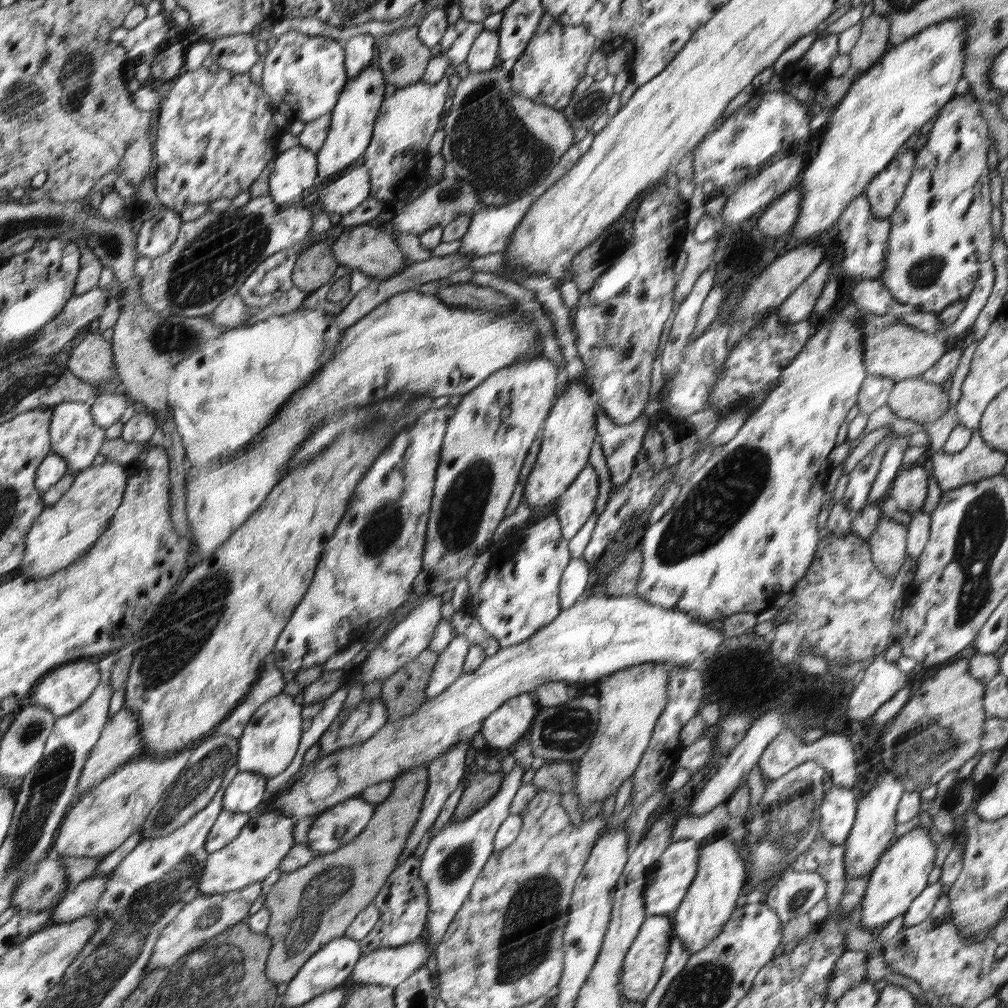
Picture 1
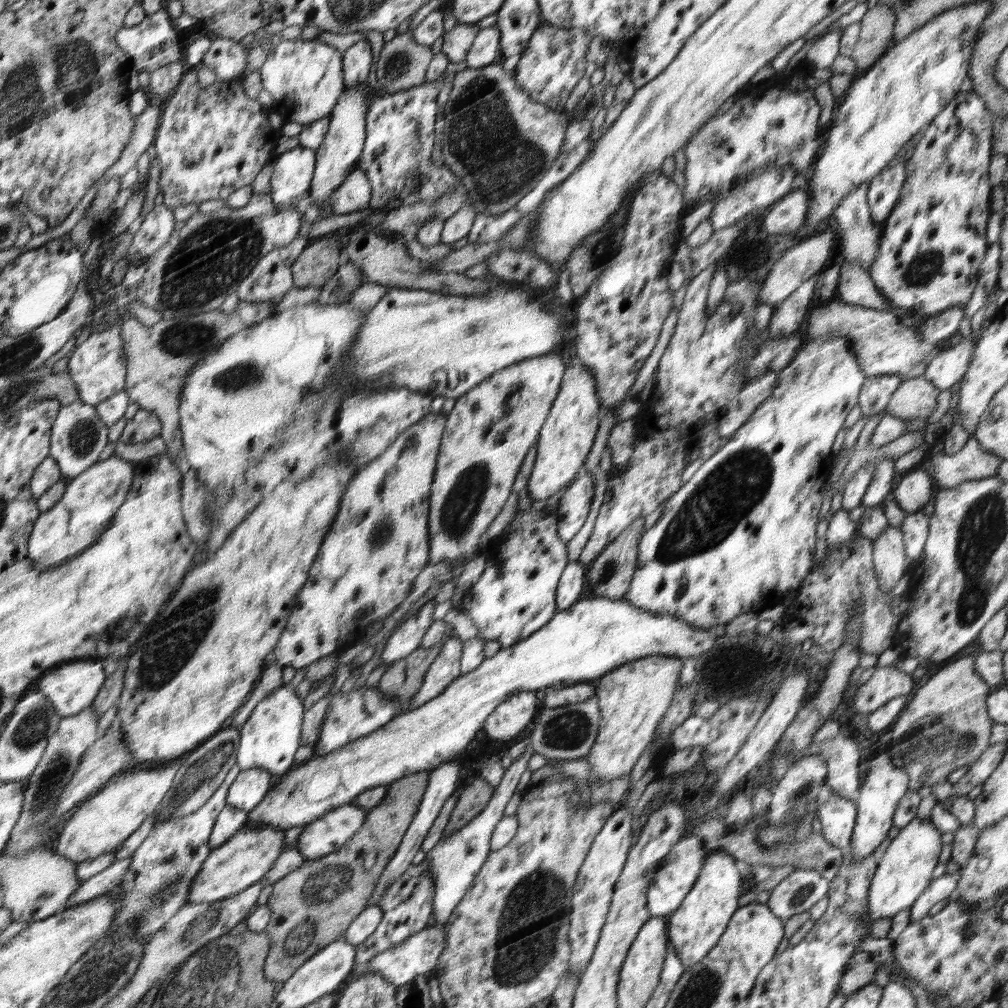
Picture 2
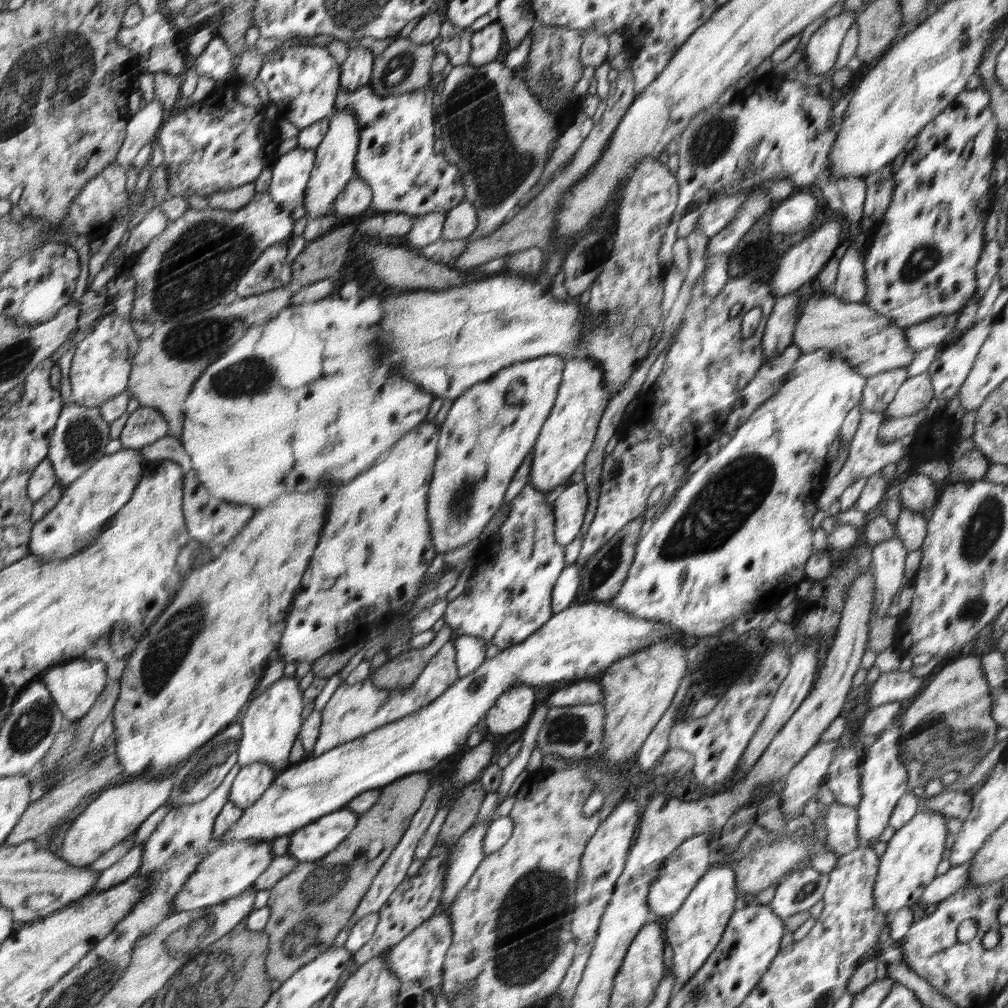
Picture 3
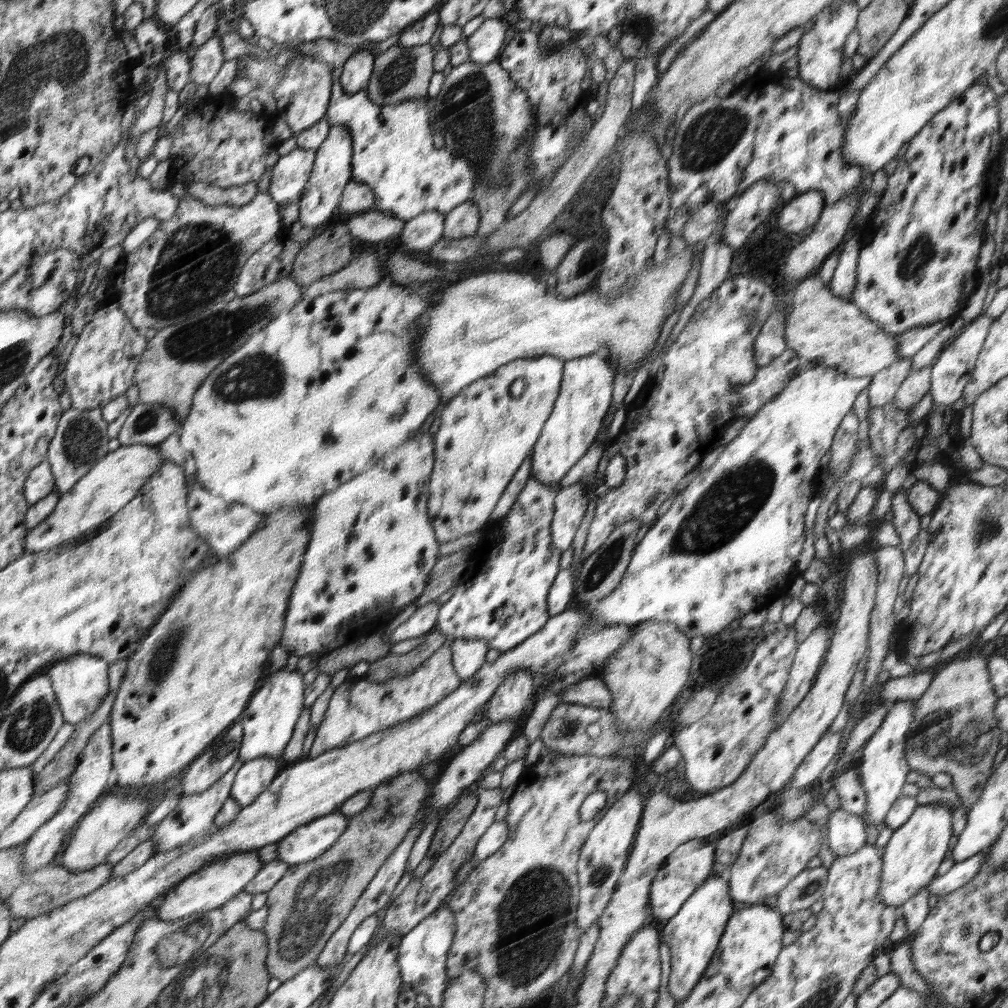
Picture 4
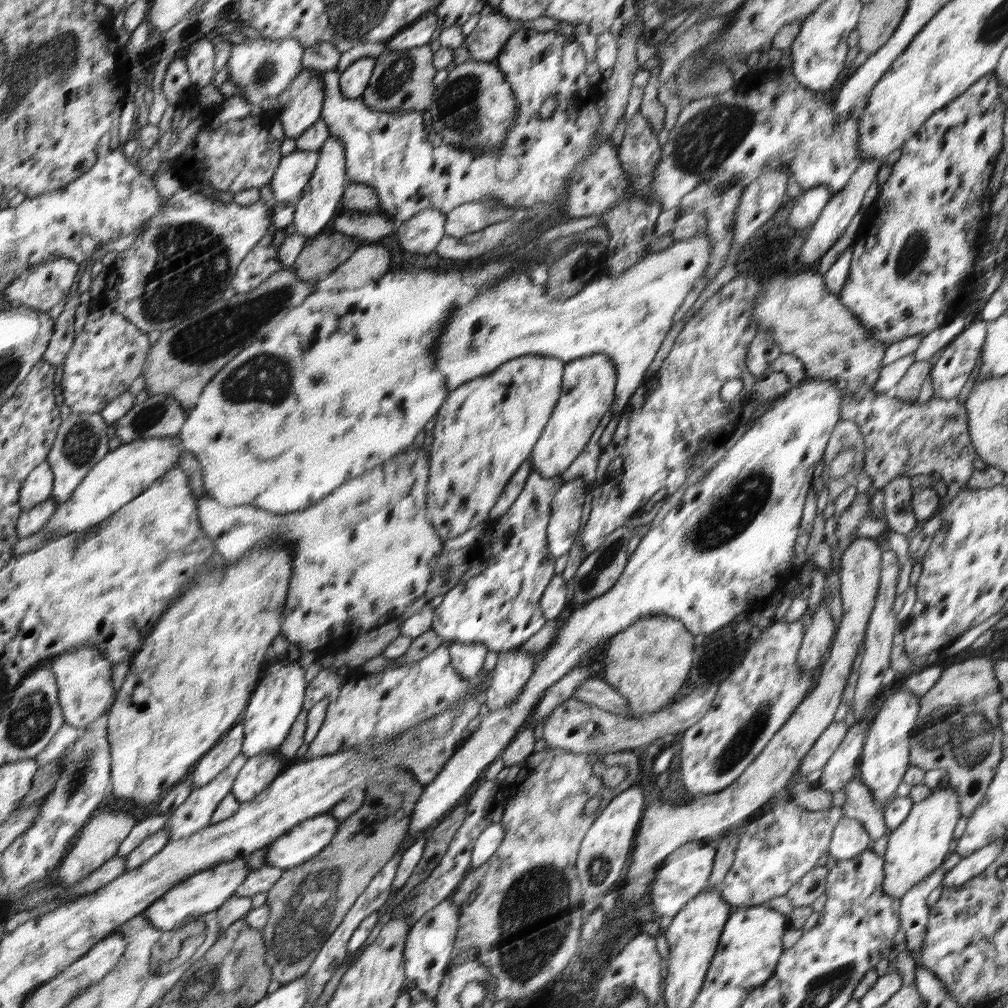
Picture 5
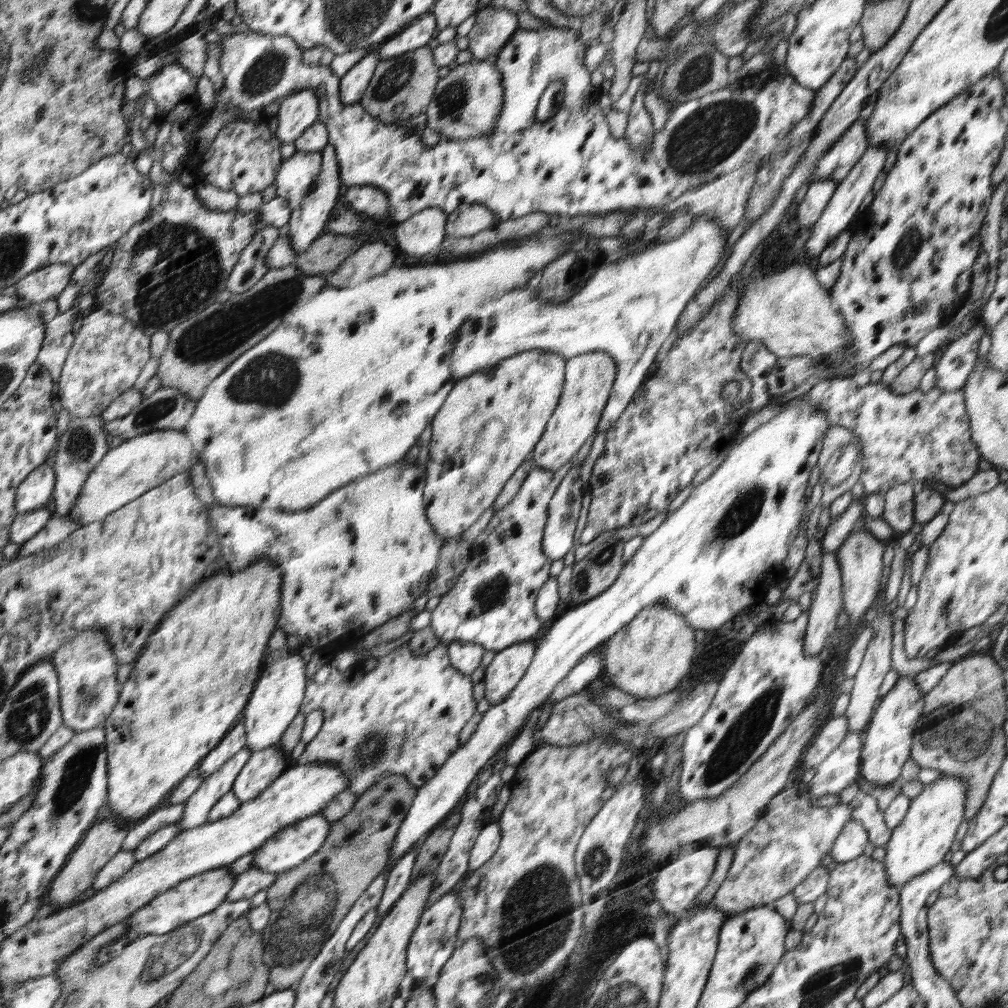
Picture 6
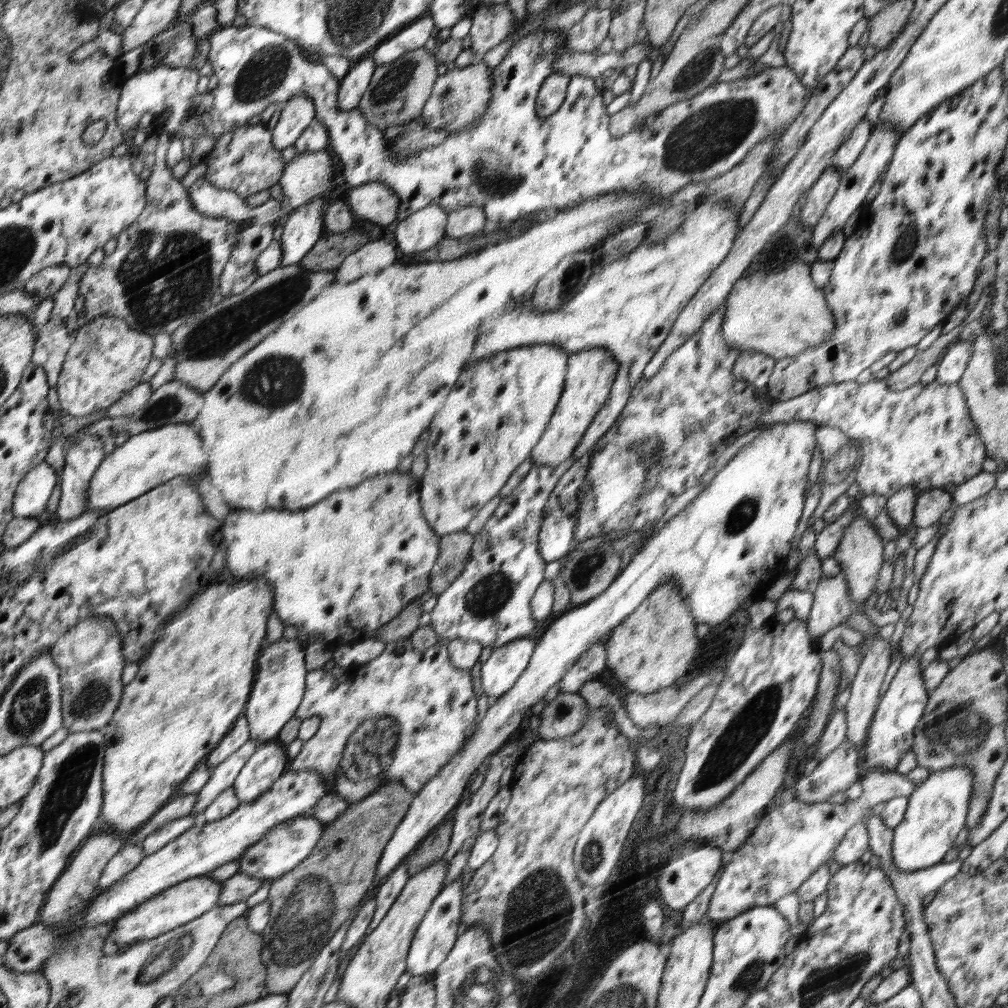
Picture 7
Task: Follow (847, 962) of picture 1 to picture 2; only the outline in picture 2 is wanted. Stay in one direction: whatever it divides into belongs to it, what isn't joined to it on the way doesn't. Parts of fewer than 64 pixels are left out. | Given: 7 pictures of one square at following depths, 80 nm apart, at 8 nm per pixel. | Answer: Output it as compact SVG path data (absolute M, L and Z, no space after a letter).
M857 951L848 960L844 976L841 976L837 994L842 993L847 997L853 992L860 990L864 985L874 982L877 969L876 962L872 960L872 954Z

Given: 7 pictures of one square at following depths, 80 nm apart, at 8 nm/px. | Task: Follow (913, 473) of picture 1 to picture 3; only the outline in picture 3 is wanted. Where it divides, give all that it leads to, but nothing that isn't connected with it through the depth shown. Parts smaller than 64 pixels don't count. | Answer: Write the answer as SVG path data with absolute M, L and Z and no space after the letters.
M913 474L906 478L904 487L899 494L902 506L916 513L926 512L936 504L940 490L925 474Z

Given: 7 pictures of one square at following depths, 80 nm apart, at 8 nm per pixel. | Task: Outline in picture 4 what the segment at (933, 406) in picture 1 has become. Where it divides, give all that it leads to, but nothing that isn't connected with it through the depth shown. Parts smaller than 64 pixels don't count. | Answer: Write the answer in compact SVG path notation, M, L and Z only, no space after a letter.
M932 365L924 366L922 370L911 370L892 400L900 410L910 412L914 405L924 400L925 394L930 391L931 371Z

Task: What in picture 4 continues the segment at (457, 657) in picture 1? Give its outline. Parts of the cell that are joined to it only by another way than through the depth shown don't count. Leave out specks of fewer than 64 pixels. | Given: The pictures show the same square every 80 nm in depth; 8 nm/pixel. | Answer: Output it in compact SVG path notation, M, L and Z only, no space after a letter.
M448 640L444 642L409 675L393 676L378 683L360 678L347 690L344 690L346 684L342 684L333 692L323 722L315 730L308 758L316 758L326 751L357 743L376 732L389 730L396 724L416 718L454 692L462 680L454 667L451 643Z

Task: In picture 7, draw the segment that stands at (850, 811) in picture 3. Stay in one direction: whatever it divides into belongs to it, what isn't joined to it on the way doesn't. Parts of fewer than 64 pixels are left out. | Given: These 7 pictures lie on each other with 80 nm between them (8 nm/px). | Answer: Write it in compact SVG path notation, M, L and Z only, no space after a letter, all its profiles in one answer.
M860 821L852 826L840 844L836 846L833 861L841 865L856 863L869 848L867 826Z

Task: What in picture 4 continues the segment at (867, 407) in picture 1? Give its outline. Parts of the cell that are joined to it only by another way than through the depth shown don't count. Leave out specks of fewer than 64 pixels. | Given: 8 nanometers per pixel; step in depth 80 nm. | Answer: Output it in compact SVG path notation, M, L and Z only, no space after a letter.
M911 358L898 359L888 368L880 370L870 378L866 392L869 394L869 404L879 407L893 400L896 390L911 372Z

